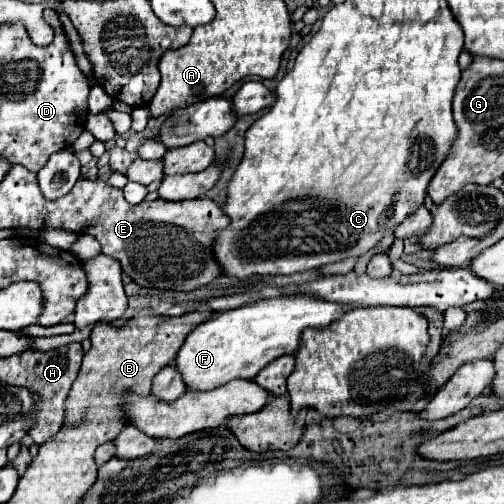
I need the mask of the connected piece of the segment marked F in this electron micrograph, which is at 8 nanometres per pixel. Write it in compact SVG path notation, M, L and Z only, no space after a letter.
M283 295L223 311L187 335L181 351L177 353L175 367L193 391L209 391L233 379L253 381L267 363L283 355L297 353L303 329L323 329L353 307L355 305L325 301L315 295Z

